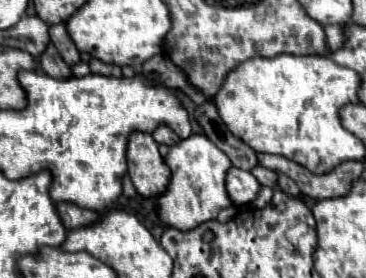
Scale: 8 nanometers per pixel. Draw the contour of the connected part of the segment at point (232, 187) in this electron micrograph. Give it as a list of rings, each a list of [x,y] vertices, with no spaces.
[[[232,167],[232,171],[228,171],[226,189],[228,189],[228,195],[234,201],[234,205],[244,205],[244,203],[252,203],[256,199],[258,191],[260,191],[260,183],[250,171]]]

